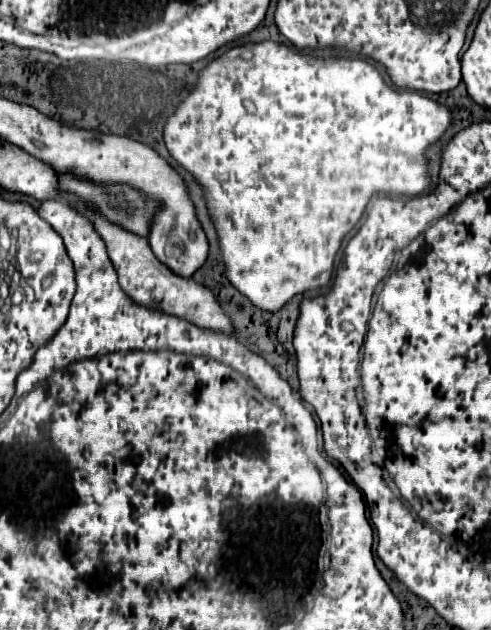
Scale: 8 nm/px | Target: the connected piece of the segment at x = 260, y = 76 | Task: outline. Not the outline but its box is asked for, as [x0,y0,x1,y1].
[164,42,452,312]

